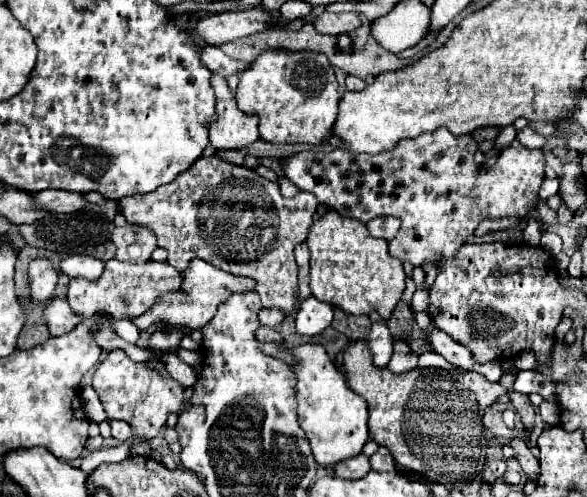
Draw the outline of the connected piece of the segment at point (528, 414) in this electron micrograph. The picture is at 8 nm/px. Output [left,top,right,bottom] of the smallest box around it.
[509,392,535,432]

